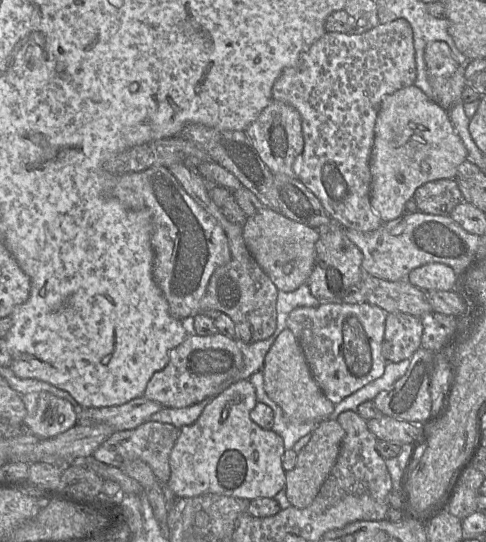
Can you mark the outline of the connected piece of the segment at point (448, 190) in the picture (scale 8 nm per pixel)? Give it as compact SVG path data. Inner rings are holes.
M455 179L427 182L415 191L413 199L419 211L440 216L449 216L464 201Z

